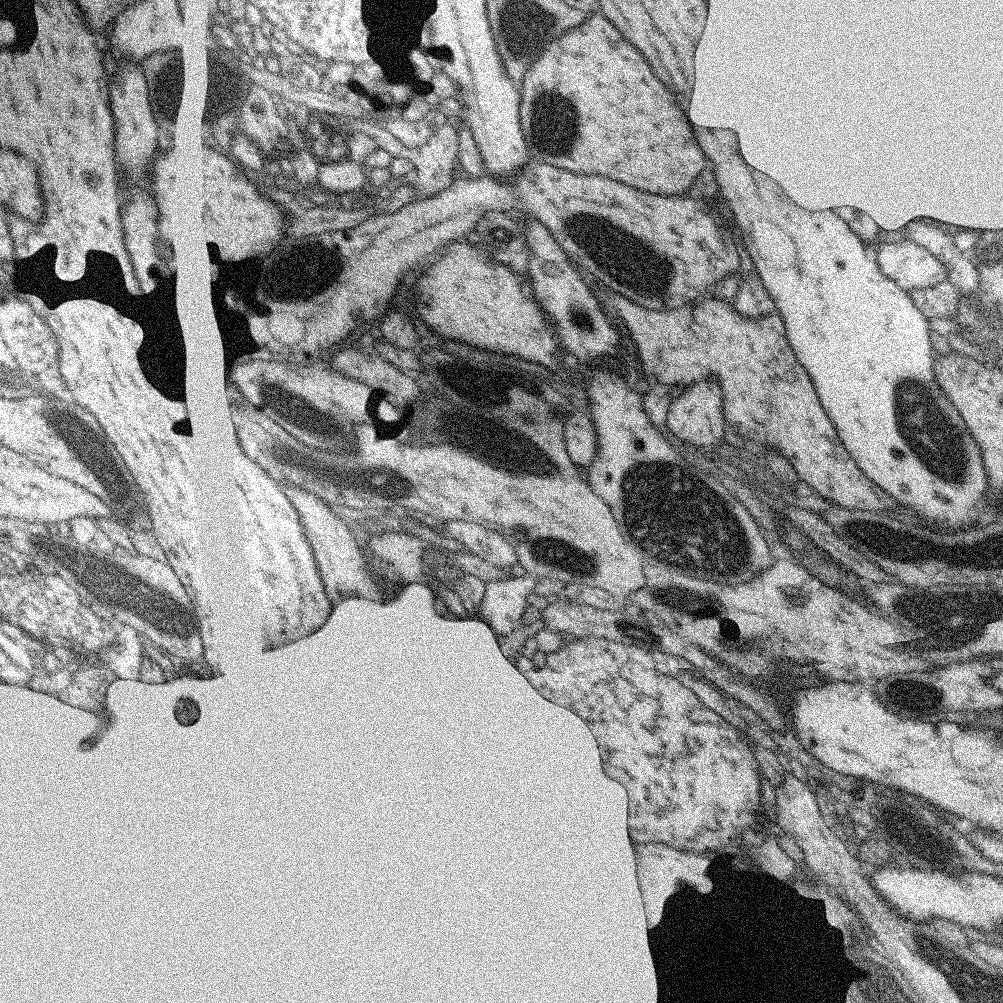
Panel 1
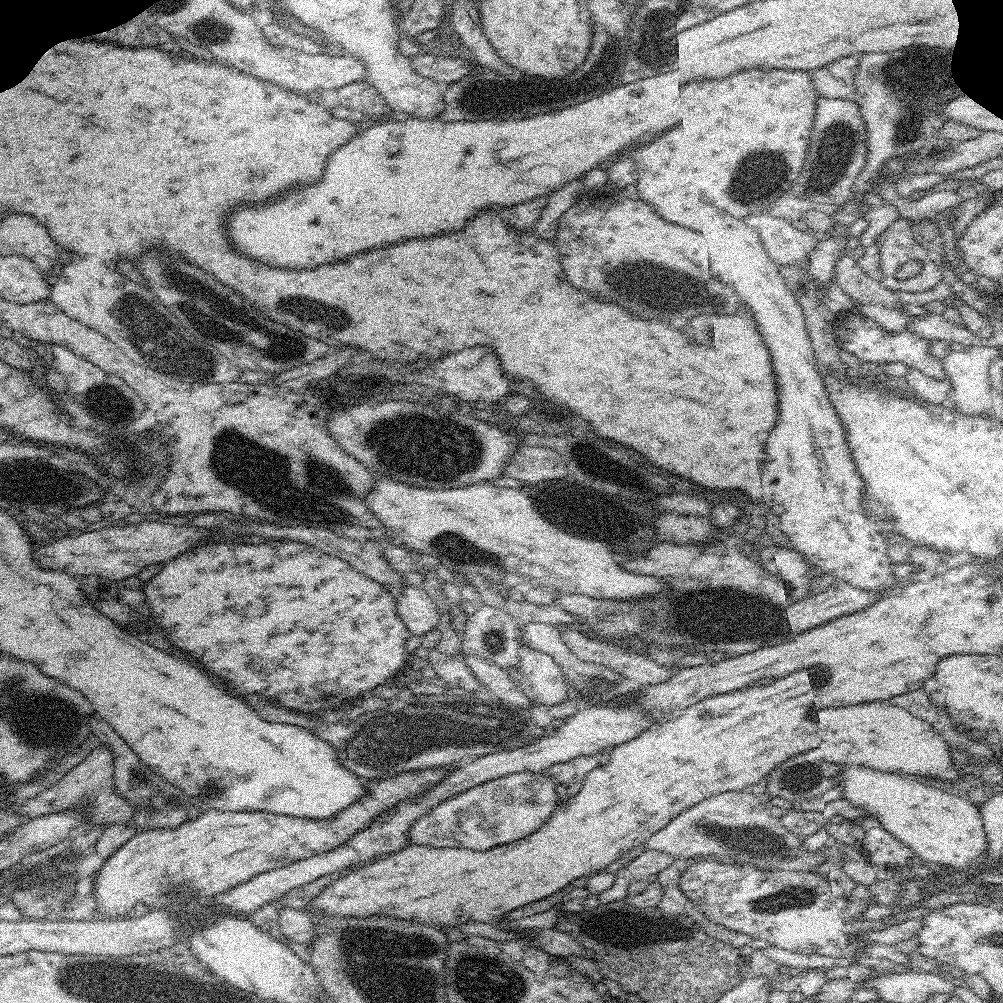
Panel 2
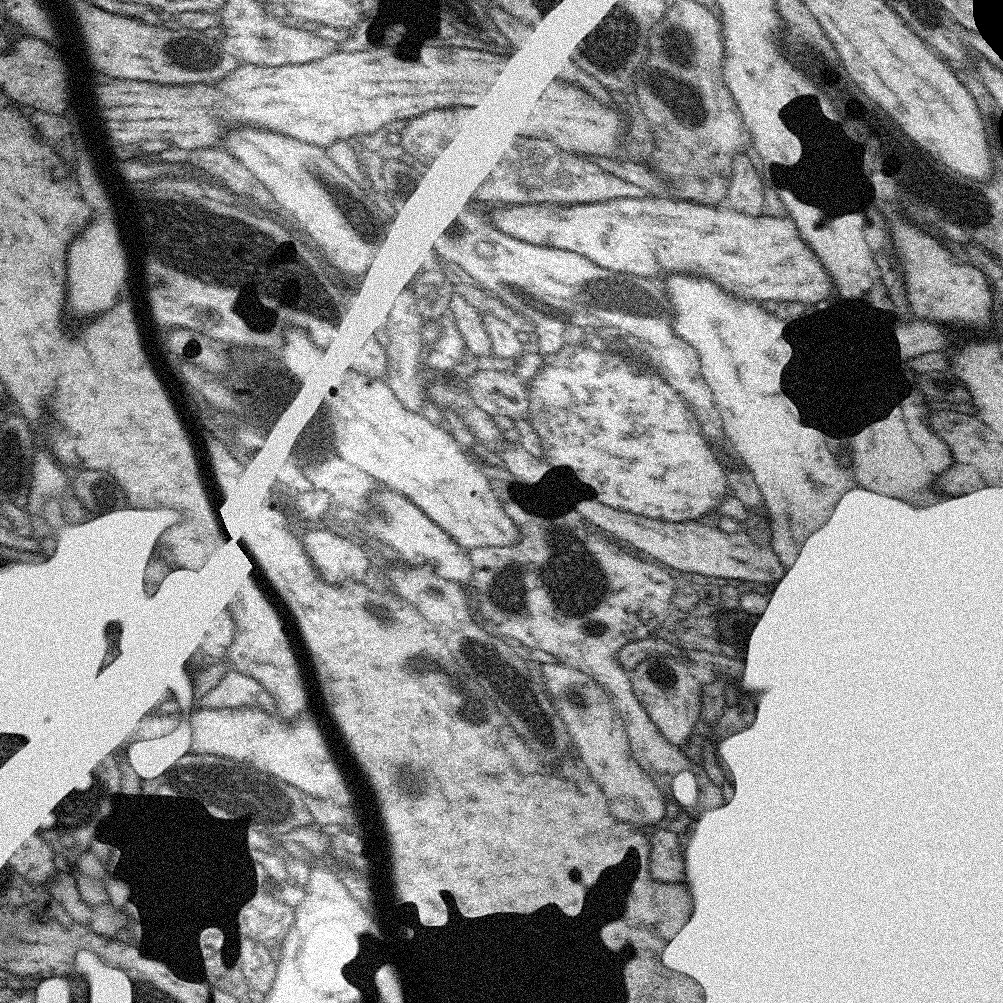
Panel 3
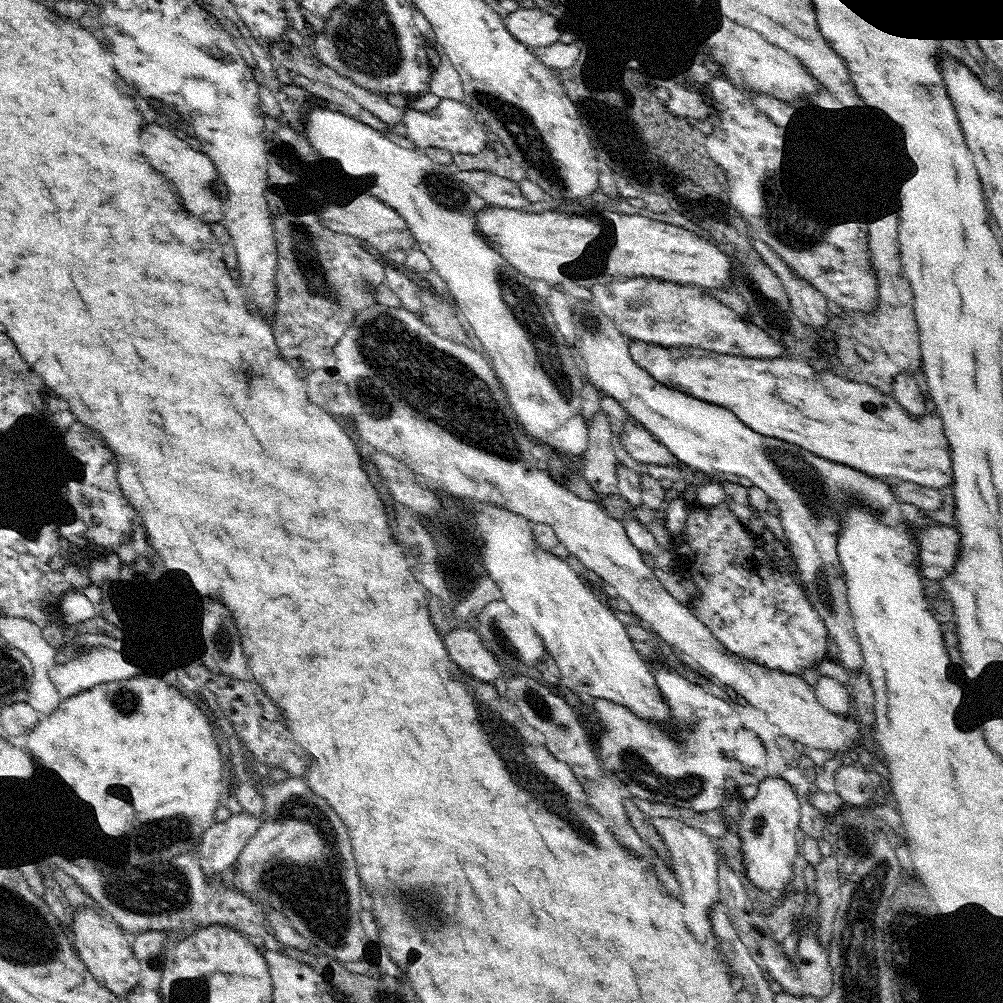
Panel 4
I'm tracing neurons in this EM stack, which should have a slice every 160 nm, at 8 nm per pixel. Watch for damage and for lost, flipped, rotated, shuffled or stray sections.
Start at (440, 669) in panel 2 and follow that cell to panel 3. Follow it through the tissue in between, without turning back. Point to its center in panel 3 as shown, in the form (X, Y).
(506, 346)

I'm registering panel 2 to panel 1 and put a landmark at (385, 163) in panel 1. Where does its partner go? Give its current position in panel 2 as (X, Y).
(827, 330)

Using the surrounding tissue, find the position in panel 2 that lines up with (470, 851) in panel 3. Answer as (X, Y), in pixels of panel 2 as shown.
(235, 192)

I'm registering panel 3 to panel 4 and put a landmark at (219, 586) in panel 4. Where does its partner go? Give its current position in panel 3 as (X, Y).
(69, 464)

